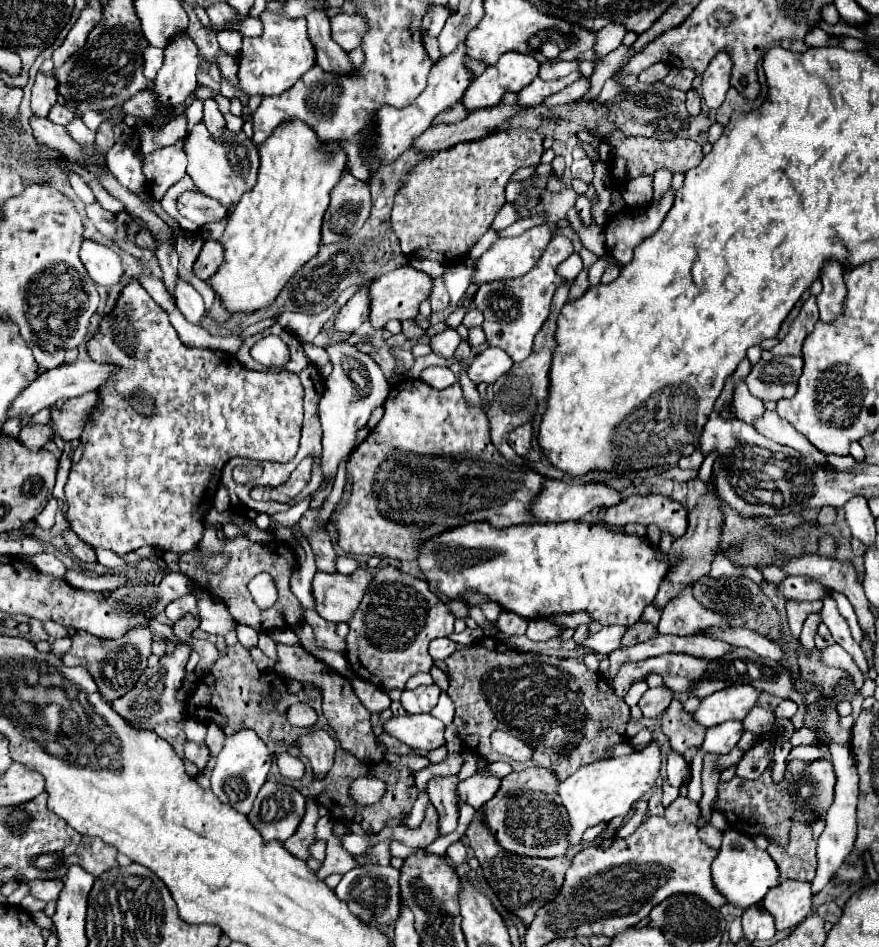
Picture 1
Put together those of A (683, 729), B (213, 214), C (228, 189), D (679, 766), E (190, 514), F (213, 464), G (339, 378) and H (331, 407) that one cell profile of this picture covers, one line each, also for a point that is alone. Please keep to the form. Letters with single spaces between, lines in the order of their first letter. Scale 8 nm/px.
A
B
C
D
E F
G H

